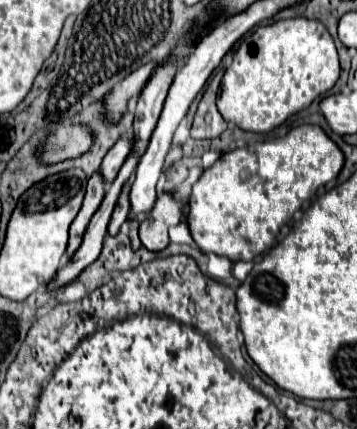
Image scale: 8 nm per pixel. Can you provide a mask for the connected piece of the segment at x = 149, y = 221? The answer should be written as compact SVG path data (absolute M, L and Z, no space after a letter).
M162 193L152 211L140 223L140 241L148 251L162 251L168 241L168 227L178 225L182 219L182 203L172 193Z

